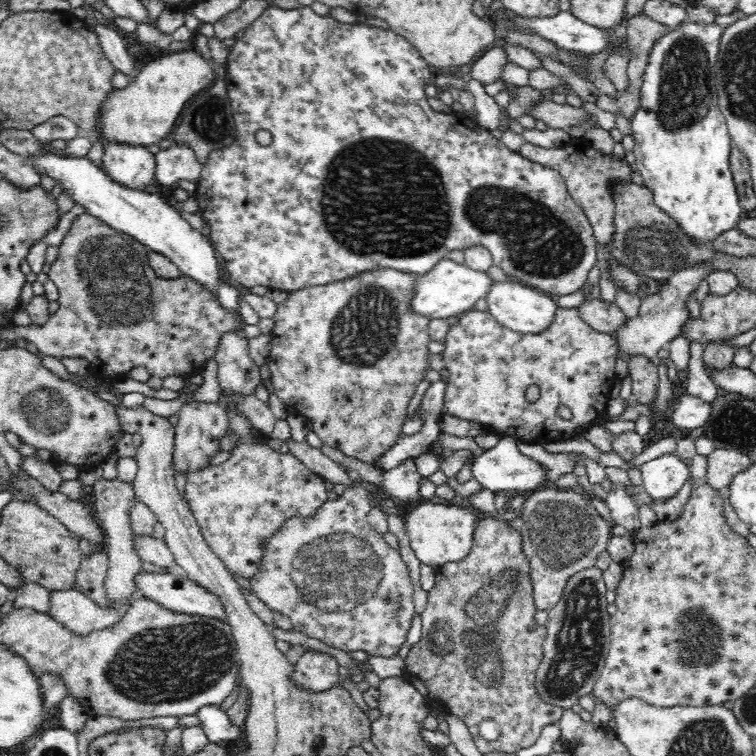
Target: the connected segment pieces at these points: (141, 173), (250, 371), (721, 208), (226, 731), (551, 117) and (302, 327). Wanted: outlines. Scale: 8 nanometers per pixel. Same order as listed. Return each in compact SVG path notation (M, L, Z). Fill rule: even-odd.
M104 143L103 165L108 175L134 190L146 190L155 183L155 155L146 146Z
M234 332L222 334L214 359L218 364L221 392L250 396L262 384L259 366L250 358L248 341L244 336Z
M682 22L680 26L672 28L668 34L664 34L660 41L653 46L649 54L647 66L643 75L643 82L640 90L641 108L631 117L631 136L633 137L633 153L635 154L635 164L641 177L644 179L644 185L653 192L655 205L661 208L668 216L671 216L679 225L684 234L687 234L693 242L697 244L706 244L706 242L714 242L714 238L718 238L719 234L728 230L737 228L737 220L746 213L740 206L740 199L736 191L736 182L733 180L730 168L729 158L730 151L733 146L731 136L727 129L725 117L719 108L717 99L717 81L716 63L718 62L719 46L723 29L713 23L686 23Z
M206 705L198 709L195 714L200 721L210 743L217 743L220 740L240 740L243 738L242 726L236 727L227 712L220 705Z
M544 101L529 109L526 114L533 117L536 121L542 121L553 129L567 129L570 126L580 126L587 119L592 118L586 110L573 108L568 104L556 104L556 102Z
M381 268L289 293L283 302L277 304L276 314L272 317L274 327L266 363L273 392L291 412L304 416L306 426L318 435L323 444L338 448L362 462L374 464L396 444L407 420L408 404L424 380L424 372L430 368L428 344L432 337L428 335L428 324L431 319L417 314L410 307L414 288L414 273Z

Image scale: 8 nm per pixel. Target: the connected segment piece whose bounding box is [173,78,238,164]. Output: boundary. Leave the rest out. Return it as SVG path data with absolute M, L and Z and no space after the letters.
M222 78L213 80L212 85L207 89L195 94L192 100L184 106L180 112L178 122L174 127L173 140L177 144L189 146L196 155L196 158L204 164L208 155L216 148L224 148L236 140L238 129L234 123L230 100L227 95L227 83Z

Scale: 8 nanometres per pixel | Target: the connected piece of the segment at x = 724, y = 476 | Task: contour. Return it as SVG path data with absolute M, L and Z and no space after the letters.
M718 448L718 450L712 450L708 454L708 466L705 481L716 490L724 490L730 486L732 478L738 474L738 472L744 472L752 466L752 460L746 454L742 452L736 452L736 450L724 450L724 448Z

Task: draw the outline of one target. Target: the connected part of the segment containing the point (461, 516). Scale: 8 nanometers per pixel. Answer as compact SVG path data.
M434 499L405 513L404 517L410 547L422 565L435 569L447 563L458 563L469 556L478 523L474 510Z

